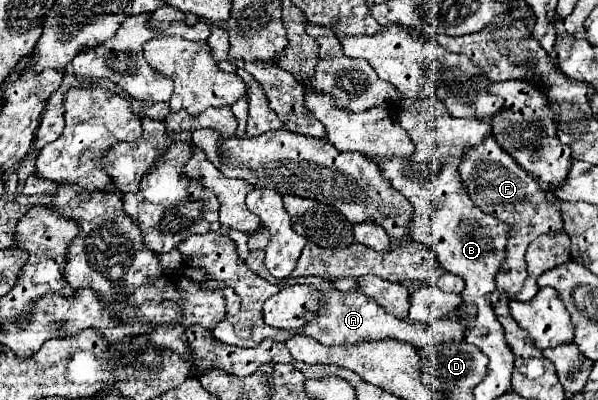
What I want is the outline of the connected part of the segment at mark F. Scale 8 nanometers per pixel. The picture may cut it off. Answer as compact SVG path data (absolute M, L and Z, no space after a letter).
M488 137L482 145L470 149L462 163L460 163L460 177L466 185L470 199L474 205L478 205L486 215L498 217L502 223L508 223L512 229L516 229L516 237L508 237L506 243L506 261L502 263L502 269L496 277L498 293L508 293L510 297L518 293L526 279L526 261L524 253L528 245L542 233L554 235L562 233L562 217L558 213L558 201L548 199L546 193L540 189L538 181L526 173L506 151L500 149L500 145L494 141L494 137Z

